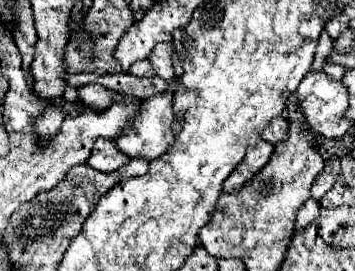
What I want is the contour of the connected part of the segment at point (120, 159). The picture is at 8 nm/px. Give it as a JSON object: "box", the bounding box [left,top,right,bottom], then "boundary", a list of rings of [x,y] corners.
{"box":[87,138,129,172],"boundary":[[[101,138],[95,142],[93,152],[87,160],[87,164],[99,172],[115,172],[121,166],[125,166],[127,162],[129,162],[129,158],[115,148],[113,140],[101,140]]]}

